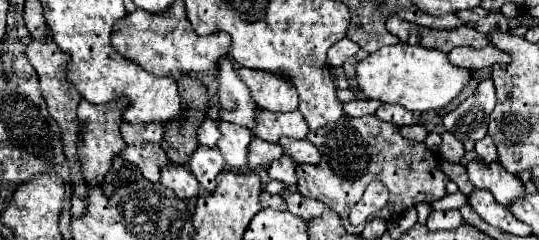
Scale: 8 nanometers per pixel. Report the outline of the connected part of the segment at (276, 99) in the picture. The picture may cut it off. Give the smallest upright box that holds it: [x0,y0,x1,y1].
[240,68,298,112]

